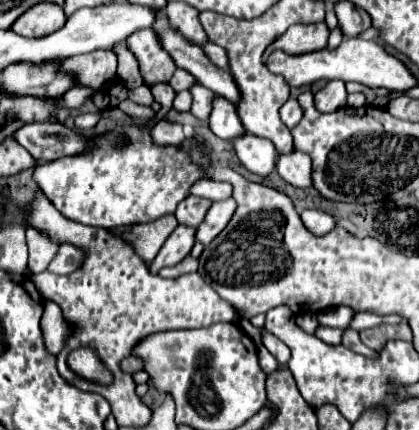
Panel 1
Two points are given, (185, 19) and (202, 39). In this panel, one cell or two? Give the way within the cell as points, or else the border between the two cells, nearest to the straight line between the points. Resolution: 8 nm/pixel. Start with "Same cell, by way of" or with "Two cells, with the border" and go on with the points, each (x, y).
Same cell, by way of (190, 33)

